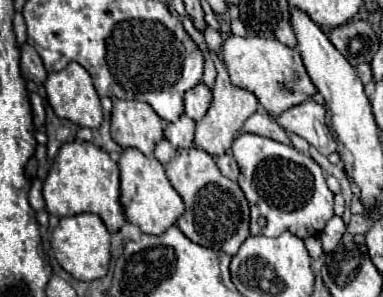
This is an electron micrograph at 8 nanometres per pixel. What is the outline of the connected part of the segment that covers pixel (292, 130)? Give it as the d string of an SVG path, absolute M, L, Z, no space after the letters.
M306 100L278 116L272 116L272 120L288 134L302 136L304 140L308 140L310 146L328 156L336 152L336 140L330 134L324 118L326 118L326 108L316 104L314 100Z

